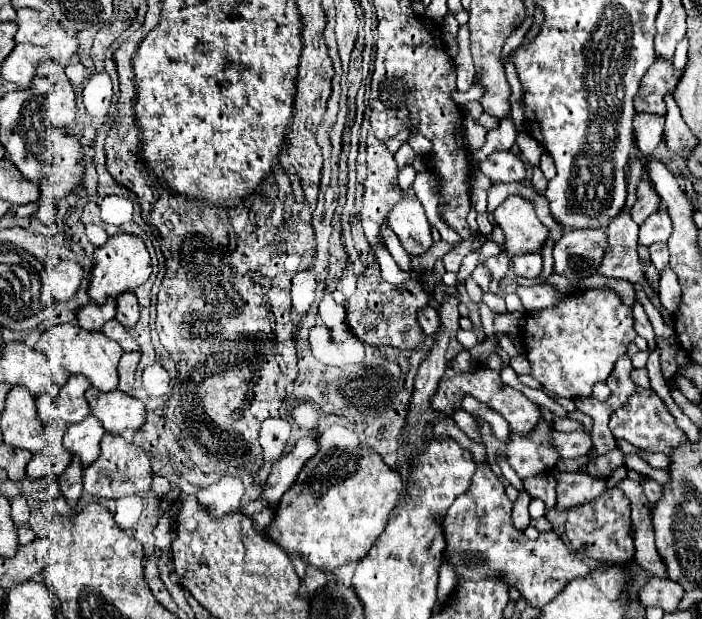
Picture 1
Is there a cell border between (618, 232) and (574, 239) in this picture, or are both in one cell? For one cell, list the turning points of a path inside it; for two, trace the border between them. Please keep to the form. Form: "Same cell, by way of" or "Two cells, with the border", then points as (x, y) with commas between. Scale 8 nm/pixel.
Two cells, with the border (598, 272), (599, 266), (601, 266), (603, 261), (603, 256), (605, 256), (605, 252), (607, 252), (608, 236), (604, 229)

